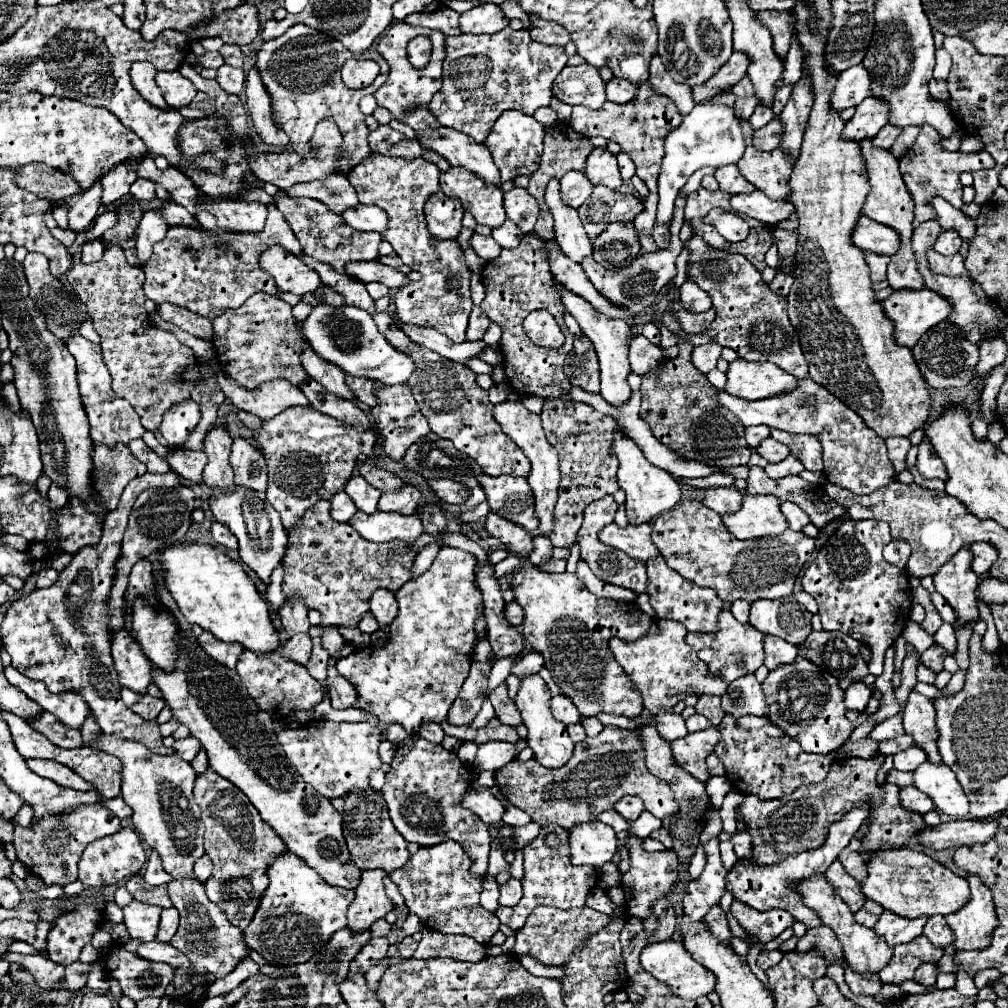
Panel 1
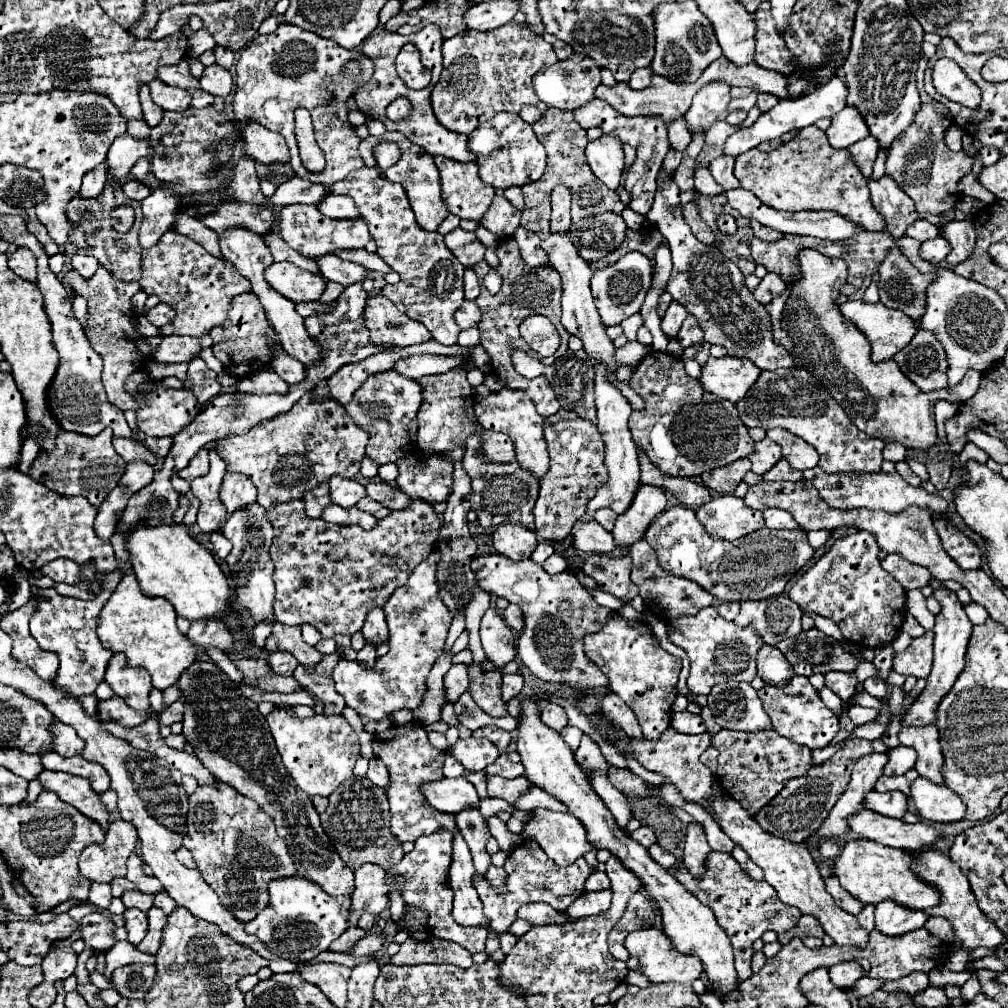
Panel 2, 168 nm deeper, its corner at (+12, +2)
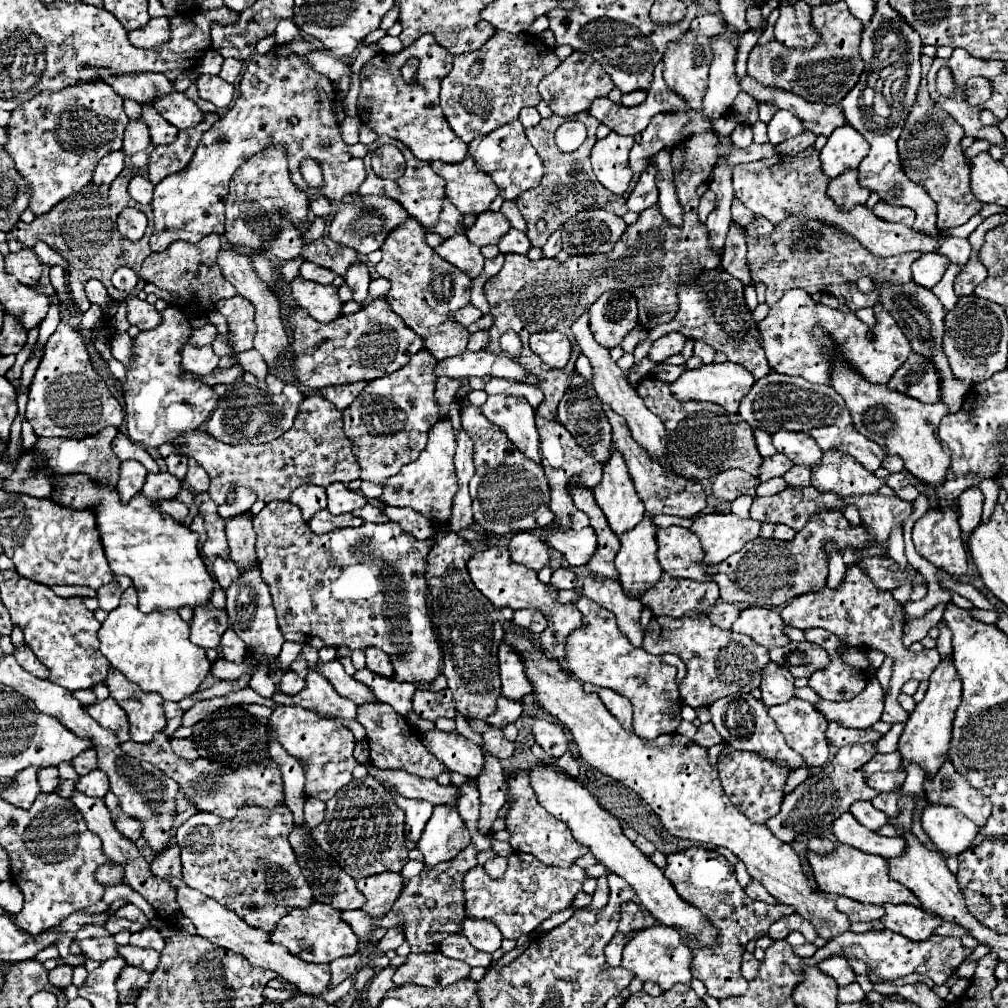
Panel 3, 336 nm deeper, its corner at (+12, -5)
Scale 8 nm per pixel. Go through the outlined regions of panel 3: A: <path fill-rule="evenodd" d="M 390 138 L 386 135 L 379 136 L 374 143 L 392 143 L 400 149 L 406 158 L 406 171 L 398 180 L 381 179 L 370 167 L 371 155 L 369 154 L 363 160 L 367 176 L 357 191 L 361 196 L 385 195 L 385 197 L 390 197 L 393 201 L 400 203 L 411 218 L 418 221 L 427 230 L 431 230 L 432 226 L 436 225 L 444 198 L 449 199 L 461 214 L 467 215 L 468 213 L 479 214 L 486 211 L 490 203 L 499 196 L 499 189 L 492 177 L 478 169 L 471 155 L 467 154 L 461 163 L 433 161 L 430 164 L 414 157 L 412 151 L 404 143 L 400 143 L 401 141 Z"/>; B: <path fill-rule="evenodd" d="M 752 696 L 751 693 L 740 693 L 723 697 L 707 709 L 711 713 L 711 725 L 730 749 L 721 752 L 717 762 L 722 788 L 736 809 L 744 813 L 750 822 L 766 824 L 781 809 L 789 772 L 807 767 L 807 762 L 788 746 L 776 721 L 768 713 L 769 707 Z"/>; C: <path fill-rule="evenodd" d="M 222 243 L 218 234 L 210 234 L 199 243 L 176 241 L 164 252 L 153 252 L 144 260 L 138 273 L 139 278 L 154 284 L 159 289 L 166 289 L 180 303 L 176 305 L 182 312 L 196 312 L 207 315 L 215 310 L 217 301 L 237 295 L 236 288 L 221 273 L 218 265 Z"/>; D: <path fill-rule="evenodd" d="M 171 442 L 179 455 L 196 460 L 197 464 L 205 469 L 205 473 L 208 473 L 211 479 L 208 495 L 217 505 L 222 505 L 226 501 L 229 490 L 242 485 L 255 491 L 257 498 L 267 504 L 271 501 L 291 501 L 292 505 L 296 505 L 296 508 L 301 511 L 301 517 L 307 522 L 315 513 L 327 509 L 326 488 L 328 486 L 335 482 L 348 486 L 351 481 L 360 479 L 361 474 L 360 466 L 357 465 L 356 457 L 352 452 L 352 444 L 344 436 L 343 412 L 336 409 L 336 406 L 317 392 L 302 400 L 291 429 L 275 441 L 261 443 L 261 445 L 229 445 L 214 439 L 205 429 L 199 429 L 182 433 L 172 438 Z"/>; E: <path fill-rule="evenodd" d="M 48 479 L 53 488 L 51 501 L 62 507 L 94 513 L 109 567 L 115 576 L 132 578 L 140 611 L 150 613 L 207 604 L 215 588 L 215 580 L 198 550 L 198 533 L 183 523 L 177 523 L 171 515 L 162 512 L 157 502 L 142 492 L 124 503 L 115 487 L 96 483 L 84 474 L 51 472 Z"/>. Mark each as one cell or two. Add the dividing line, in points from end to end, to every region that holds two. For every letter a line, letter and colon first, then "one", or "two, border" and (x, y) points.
A: two, border (431, 164), (430, 166), (444, 180), (445, 197)
B: two, border (729, 750), (754, 752), (763, 759), (783, 767), (788, 772)
C: one
D: two, border (325, 488), (310, 483), (300, 484), (287, 499)
E: one

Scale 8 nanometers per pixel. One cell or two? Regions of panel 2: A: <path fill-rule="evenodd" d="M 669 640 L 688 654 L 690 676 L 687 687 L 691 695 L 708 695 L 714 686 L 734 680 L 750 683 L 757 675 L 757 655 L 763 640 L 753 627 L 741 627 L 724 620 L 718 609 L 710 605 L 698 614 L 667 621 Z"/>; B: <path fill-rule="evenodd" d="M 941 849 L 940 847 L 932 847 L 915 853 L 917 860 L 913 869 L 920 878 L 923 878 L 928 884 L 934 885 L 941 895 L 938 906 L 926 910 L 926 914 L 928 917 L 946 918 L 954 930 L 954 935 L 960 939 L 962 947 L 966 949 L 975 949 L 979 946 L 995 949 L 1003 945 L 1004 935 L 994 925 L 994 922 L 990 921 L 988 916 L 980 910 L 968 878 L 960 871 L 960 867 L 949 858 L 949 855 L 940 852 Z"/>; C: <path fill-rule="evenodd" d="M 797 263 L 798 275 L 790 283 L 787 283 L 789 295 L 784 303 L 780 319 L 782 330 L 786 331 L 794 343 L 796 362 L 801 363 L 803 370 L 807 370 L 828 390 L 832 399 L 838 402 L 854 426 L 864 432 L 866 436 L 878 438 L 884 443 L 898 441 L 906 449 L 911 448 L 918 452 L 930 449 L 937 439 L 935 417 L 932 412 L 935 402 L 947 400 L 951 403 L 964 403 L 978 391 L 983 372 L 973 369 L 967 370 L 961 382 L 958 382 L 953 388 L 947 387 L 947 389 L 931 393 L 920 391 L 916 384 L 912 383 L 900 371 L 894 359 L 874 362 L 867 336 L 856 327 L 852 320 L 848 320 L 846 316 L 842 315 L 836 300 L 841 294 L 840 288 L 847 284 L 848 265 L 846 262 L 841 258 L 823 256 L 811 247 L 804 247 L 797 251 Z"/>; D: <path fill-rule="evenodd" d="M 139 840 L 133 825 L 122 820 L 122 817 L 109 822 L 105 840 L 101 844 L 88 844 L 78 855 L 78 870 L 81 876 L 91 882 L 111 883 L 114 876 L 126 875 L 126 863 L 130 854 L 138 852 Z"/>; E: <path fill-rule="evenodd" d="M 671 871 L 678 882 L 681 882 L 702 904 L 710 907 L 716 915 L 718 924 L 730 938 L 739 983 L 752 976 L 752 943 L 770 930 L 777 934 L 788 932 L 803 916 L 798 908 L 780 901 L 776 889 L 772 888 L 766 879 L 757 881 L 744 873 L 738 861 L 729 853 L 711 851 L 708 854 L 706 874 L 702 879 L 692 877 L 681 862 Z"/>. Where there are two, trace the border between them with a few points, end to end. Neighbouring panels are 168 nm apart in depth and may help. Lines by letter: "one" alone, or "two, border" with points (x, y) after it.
A: one
B: one
C: one
D: one
E: one

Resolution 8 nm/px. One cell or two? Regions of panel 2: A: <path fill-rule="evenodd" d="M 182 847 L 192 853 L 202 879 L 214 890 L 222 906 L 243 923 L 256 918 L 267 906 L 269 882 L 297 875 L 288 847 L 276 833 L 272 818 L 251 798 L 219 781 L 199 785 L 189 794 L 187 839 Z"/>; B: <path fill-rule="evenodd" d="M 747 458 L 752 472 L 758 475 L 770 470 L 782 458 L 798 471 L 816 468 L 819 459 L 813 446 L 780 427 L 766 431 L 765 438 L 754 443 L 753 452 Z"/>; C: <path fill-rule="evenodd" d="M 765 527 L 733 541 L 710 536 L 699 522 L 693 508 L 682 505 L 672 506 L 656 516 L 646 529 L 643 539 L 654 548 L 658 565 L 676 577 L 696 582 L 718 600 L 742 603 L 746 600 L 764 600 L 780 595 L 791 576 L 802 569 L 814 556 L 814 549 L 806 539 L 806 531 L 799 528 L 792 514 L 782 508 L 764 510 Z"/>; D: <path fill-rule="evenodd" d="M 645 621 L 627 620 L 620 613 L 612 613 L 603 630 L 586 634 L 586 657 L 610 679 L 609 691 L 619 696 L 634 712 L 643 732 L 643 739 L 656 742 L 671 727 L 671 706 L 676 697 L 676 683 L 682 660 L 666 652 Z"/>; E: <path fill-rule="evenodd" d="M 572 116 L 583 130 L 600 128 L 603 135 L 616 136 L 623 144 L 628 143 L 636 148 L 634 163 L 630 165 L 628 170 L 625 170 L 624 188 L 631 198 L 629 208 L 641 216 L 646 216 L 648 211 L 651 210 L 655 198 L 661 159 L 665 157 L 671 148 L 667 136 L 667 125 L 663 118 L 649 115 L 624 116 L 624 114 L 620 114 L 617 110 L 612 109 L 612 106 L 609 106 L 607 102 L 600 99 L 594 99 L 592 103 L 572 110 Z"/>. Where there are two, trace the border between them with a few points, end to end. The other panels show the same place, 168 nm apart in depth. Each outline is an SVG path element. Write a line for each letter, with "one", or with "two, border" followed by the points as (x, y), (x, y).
A: one
B: two, border (765, 437), (771, 439), (779, 446), (782, 457)
C: two, border (765, 527), (785, 530), (798, 527)
D: one
E: one

